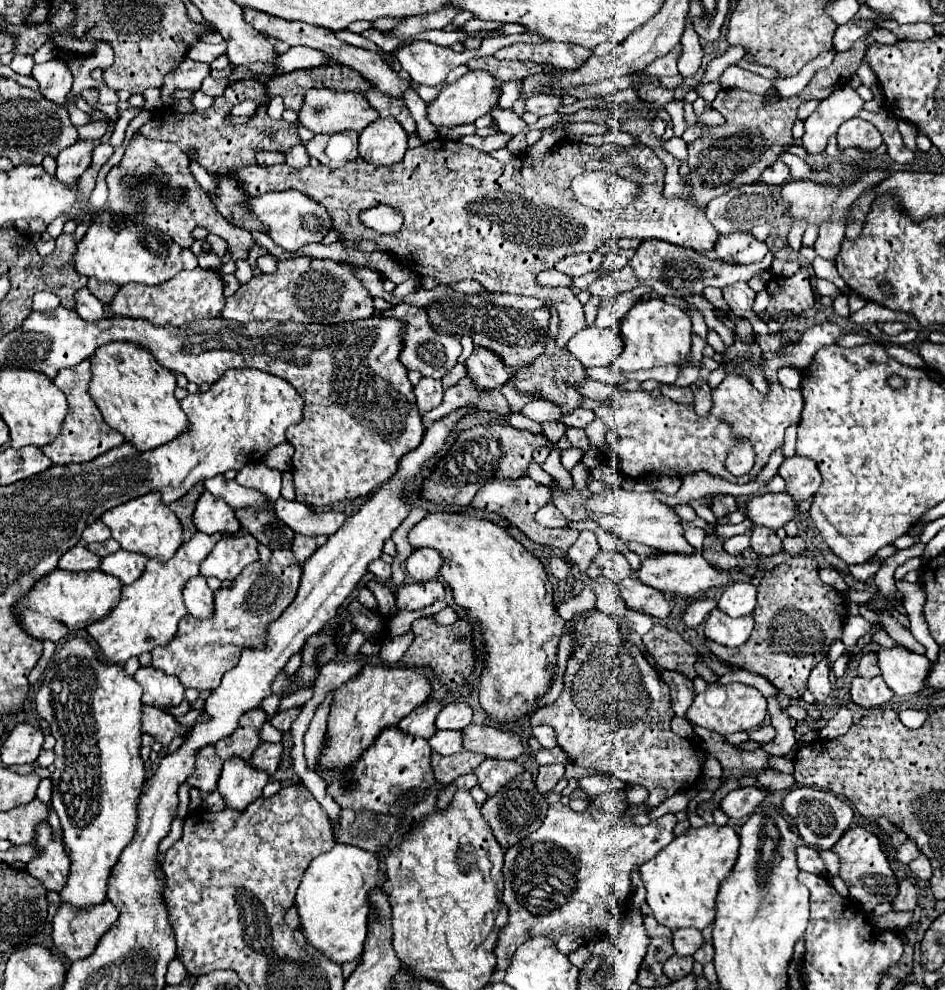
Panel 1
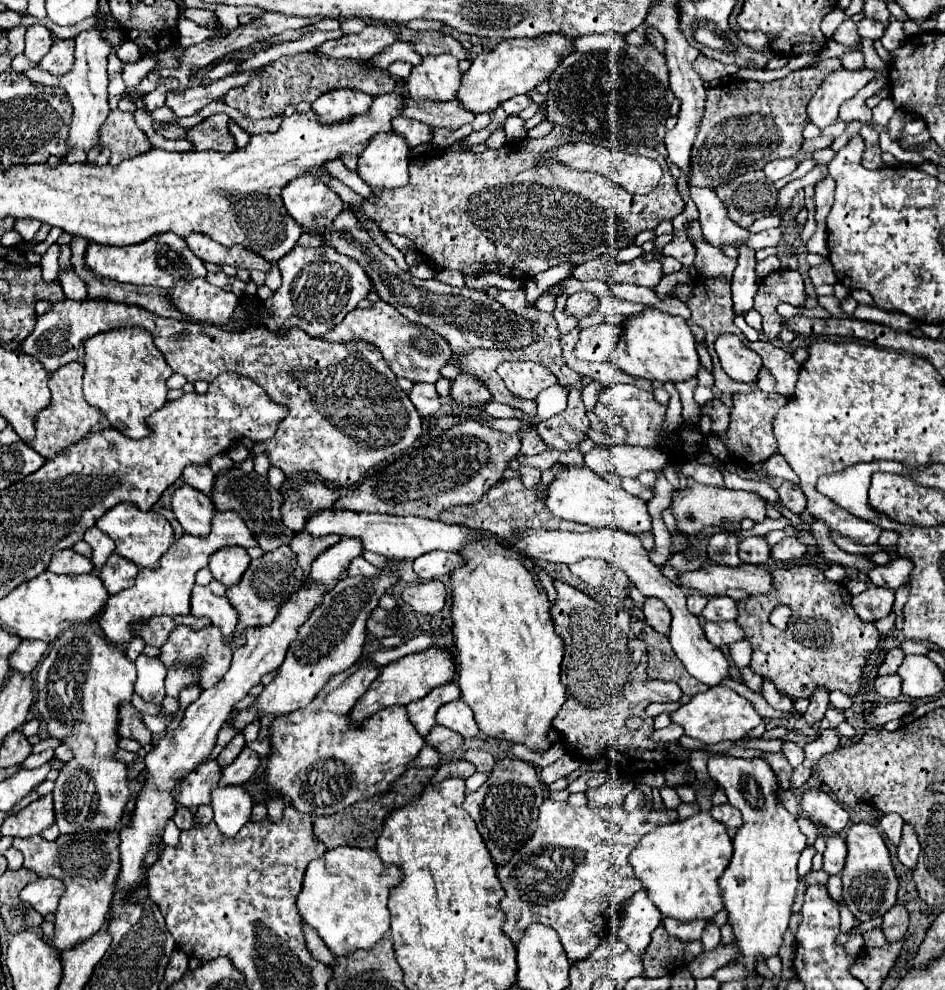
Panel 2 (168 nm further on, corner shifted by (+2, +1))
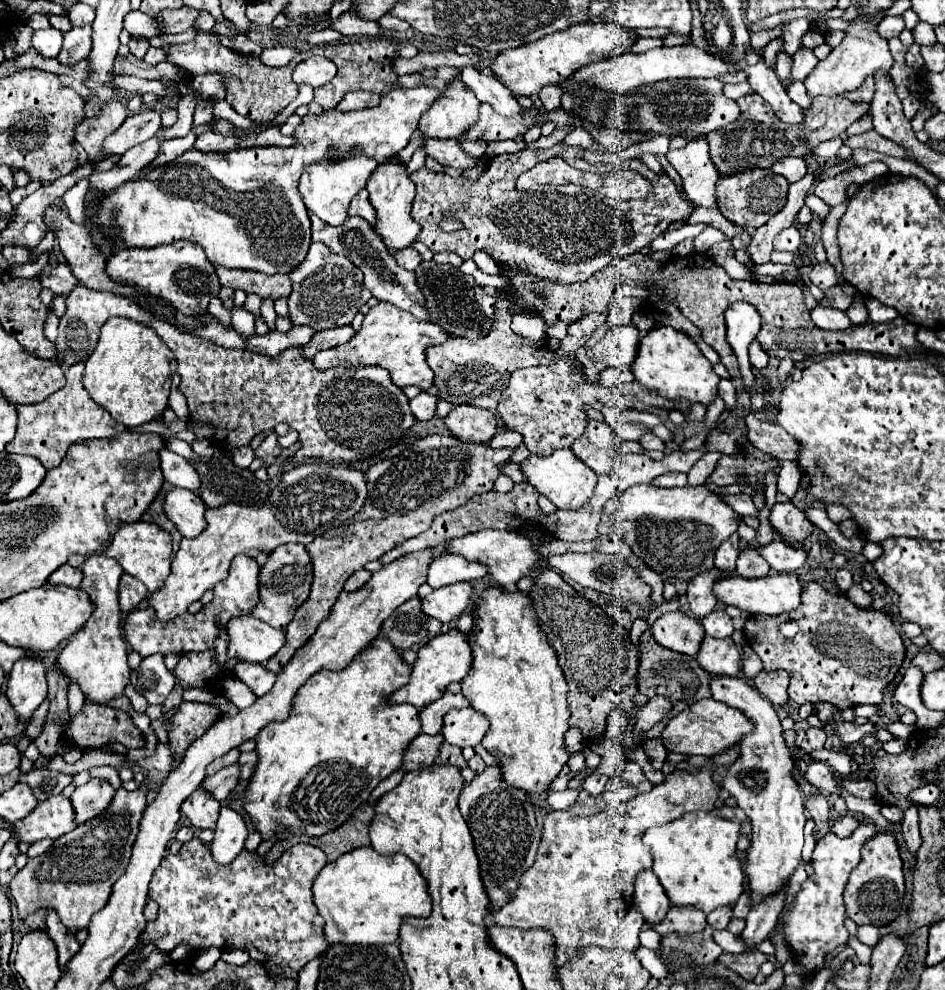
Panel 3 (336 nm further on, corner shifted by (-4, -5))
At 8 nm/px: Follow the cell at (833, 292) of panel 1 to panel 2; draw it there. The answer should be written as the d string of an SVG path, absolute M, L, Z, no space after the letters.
M821 264L821 266L813 266L809 270L809 276L811 276L811 282L813 286L821 286L821 284L835 284L837 278L835 278L835 272L831 268L831 264Z

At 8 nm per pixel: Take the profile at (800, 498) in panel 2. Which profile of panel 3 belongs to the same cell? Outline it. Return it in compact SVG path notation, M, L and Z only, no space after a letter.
M793 502L775 504L769 514L769 522L771 522L773 530L779 534L781 542L785 542L793 548L805 546L807 538L815 530L815 526L807 520L805 512L799 510Z

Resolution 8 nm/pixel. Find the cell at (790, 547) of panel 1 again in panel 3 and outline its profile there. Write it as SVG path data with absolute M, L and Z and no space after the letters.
M779 540L759 548L759 554L763 554L767 564L775 572L797 572L799 568L803 568L803 564L809 558L805 548L793 548Z

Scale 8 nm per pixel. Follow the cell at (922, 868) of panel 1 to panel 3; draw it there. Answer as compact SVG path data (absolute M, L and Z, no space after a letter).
M917 802L915 806L909 806L907 812L905 812L905 818L901 822L901 828L903 828L903 838L905 838L905 844L909 846L911 854L917 854L919 846L921 846L921 834L919 834L919 822L917 822Z

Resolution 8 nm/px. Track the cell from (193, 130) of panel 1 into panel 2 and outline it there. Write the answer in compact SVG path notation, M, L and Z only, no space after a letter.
M223 112L211 114L201 124L193 126L185 134L187 140L195 144L197 150L215 150L215 152L235 152L235 138L229 132L229 116Z

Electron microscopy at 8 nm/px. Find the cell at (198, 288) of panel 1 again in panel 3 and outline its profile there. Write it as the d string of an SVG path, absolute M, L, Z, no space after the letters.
M233 308L231 310L231 318L233 318L233 328L241 338L251 338L255 334L255 316L251 312L247 312L245 308Z

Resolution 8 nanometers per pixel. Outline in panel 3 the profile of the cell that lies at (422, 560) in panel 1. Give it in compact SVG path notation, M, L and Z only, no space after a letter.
M447 554L445 558L439 558L429 566L427 584L431 588L443 588L455 582L479 580L485 578L487 574L489 570L483 562L471 562L459 554Z

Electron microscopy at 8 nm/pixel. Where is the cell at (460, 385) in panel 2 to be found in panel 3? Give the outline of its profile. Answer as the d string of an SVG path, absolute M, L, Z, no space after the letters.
M453 406L451 414L445 418L445 426L453 438L475 444L487 444L497 432L493 412L475 406Z

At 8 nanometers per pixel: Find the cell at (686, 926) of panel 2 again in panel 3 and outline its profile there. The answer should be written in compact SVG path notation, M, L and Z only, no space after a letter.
M671 906L667 916L653 926L661 936L669 932L683 932L683 934L693 934L701 932L705 928L705 912L697 910L695 906Z

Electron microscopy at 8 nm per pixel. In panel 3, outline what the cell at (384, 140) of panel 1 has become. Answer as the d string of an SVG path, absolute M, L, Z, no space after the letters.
M391 160L381 164L375 174L367 182L367 192L369 192L369 202L377 212L377 222L375 222L375 234L381 236L383 244L387 246L389 254L393 256L395 252L411 246L421 232L421 226L411 218L411 204L415 198L415 184L405 172L405 166L399 160Z

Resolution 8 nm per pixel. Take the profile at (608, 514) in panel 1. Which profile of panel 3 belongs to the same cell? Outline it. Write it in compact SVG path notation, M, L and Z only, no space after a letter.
M559 448L549 456L537 456L529 454L527 460L519 464L519 470L523 472L523 482L531 484L539 494L547 496L559 510L577 510L589 500L593 494L593 488L597 484L597 474L587 468L571 448Z

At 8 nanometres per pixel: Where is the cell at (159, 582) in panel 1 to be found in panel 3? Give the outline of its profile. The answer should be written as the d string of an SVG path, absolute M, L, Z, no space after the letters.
M301 464L285 470L279 484L271 490L263 506L225 504L205 512L207 528L197 538L183 538L175 554L171 574L161 590L151 594L149 606L163 622L187 612L191 602L197 602L209 588L223 582L229 564L237 554L255 558L259 552L273 552L281 544L311 544L325 530L335 528L355 516L367 496L367 478L361 470L349 464Z

